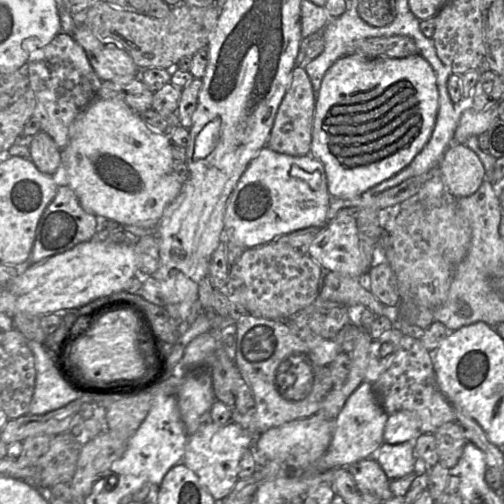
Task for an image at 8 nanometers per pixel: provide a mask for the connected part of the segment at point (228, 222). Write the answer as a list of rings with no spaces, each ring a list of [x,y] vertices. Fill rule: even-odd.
[[[263,147],[251,160],[232,191],[225,209],[224,239],[247,249],[275,240],[281,235],[308,228],[324,226],[331,203],[327,187],[327,178],[322,163],[311,155],[291,156]],[[319,173],[319,186],[312,189],[308,185],[308,176]]]

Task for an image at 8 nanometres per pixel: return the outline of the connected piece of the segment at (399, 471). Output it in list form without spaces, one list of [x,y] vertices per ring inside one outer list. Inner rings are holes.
[[[413,441],[401,444],[382,443],[375,459],[389,480],[397,480],[415,471],[417,455]]]

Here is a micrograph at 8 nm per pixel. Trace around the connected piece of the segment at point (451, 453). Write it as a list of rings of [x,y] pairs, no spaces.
[[[448,422],[440,426],[434,433],[439,463],[454,469],[460,462],[467,439],[462,428],[456,422]]]

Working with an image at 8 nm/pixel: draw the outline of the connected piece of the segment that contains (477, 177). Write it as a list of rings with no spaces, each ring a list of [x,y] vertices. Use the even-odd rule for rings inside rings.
[[[451,144],[439,165],[445,188],[455,198],[474,194],[485,179],[485,169],[478,156],[464,144]]]

